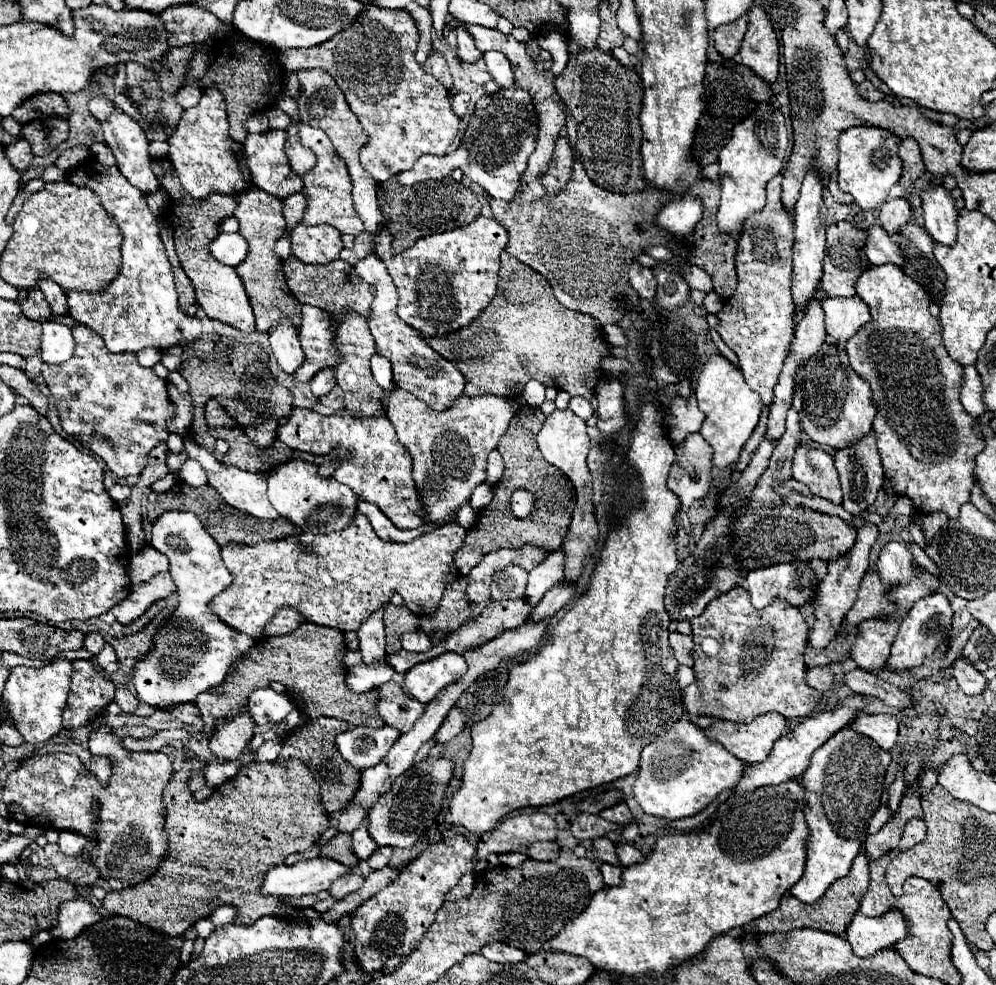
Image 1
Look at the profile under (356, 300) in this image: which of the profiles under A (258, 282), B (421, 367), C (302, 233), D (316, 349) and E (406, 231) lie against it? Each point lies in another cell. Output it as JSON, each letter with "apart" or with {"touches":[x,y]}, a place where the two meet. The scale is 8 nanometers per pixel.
{"A":{"touches":[288,286]},"B":{"touches":[370,287]},"C":{"touches":[312,263]},"D":{"touches":[317,307]},"E":"apart"}

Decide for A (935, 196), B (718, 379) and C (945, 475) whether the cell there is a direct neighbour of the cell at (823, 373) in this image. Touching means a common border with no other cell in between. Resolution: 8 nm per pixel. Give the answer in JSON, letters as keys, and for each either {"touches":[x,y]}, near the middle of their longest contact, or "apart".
{"A":"apart","B":"apart","C":{"touches":[861,378]}}

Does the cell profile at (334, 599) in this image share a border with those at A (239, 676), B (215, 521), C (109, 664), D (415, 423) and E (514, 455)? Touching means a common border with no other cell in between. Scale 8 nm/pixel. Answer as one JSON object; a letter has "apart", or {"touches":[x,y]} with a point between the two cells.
{"A":{"touches":[324,625]},"B":{"touches":[260,541]},"C":"apart","D":{"touches":[445,523]},"E":{"touches":[454,554]}}

